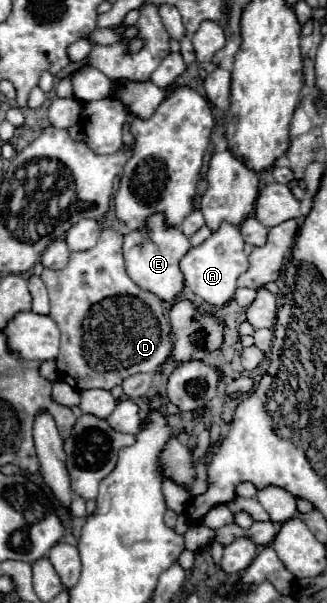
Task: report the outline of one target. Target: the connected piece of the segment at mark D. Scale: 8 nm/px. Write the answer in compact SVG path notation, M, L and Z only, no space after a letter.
M105 228L93 250L71 252L71 260L65 270L45 268L41 274L51 300L49 316L61 330L57 370L61 378L79 392L91 388L111 390L127 376L133 376L137 372L155 372L171 354L171 322L167 318L163 300L147 290L141 290L127 276L121 254L121 240L123 236L119 232Z

